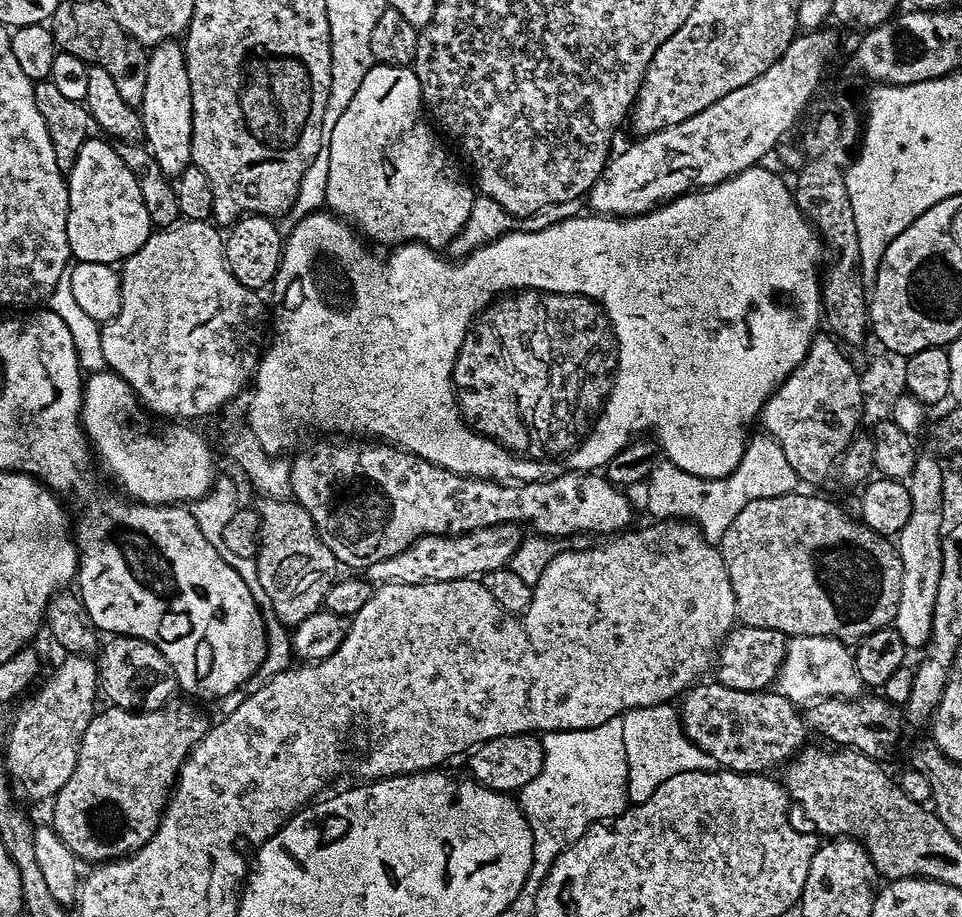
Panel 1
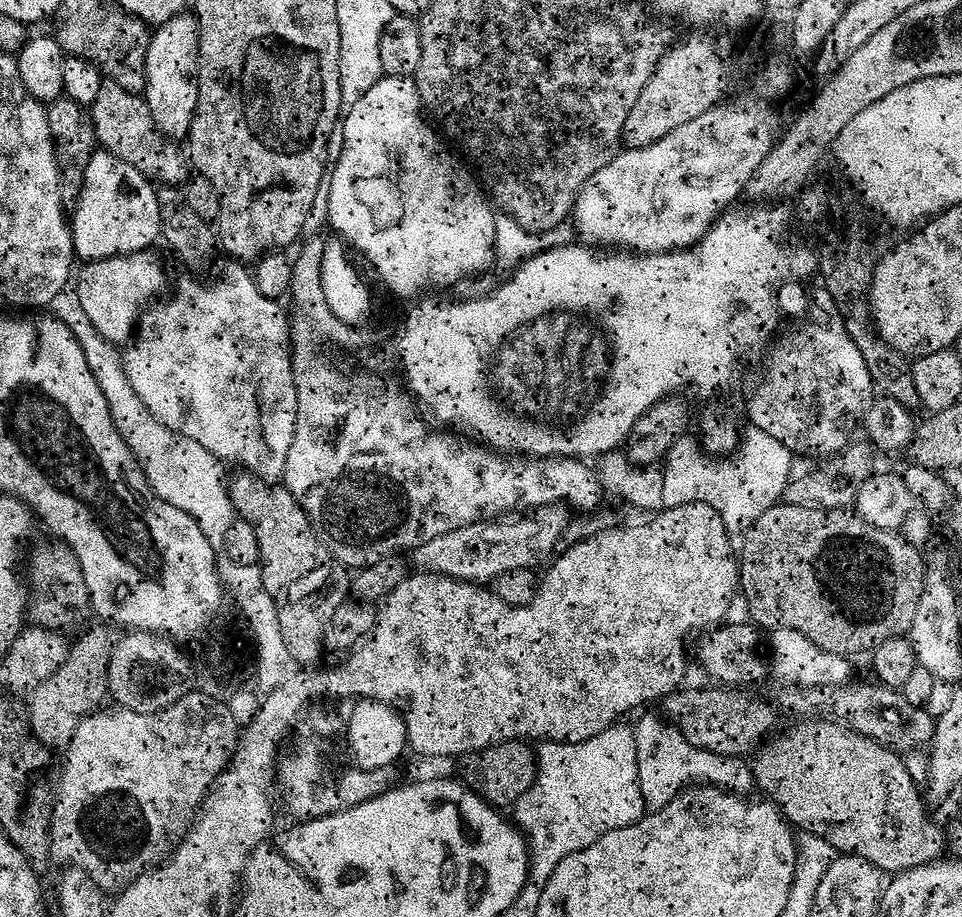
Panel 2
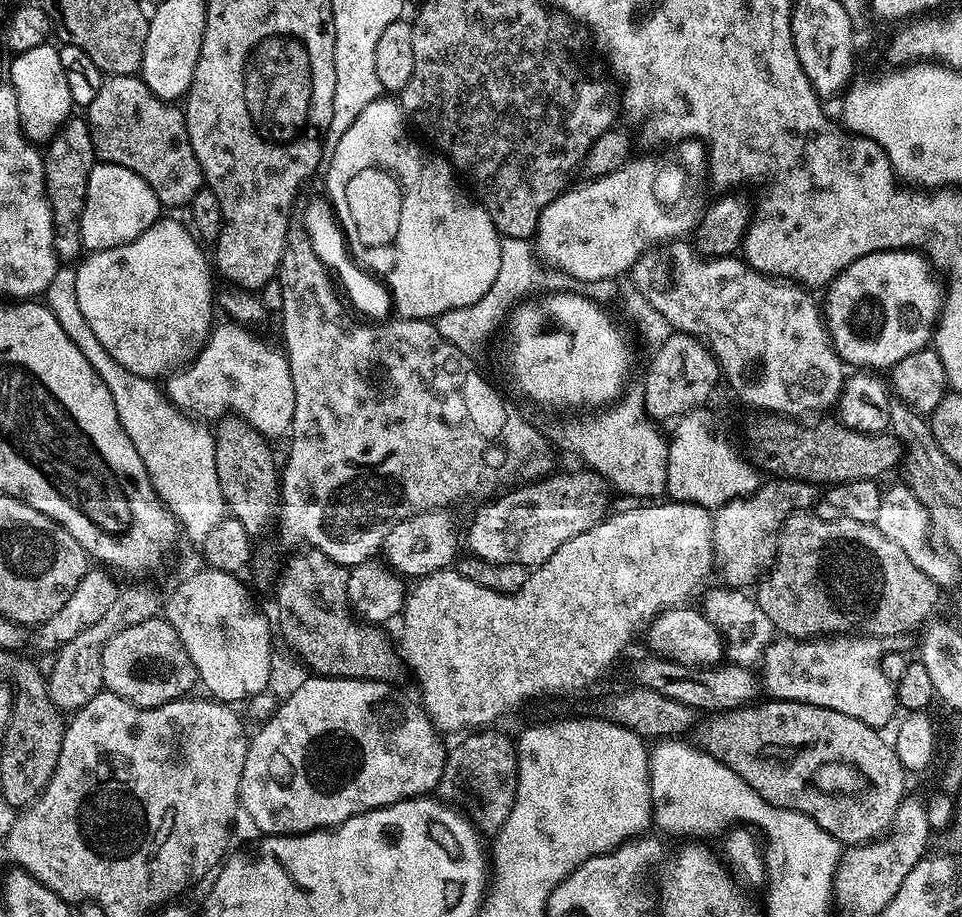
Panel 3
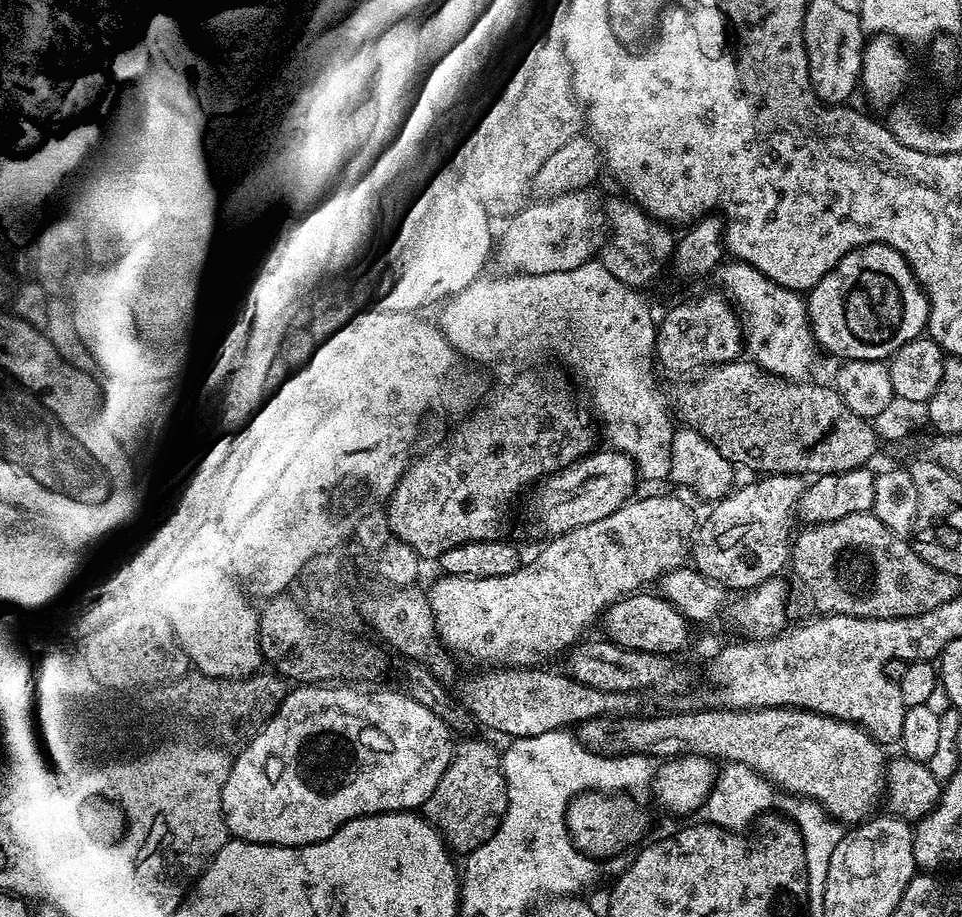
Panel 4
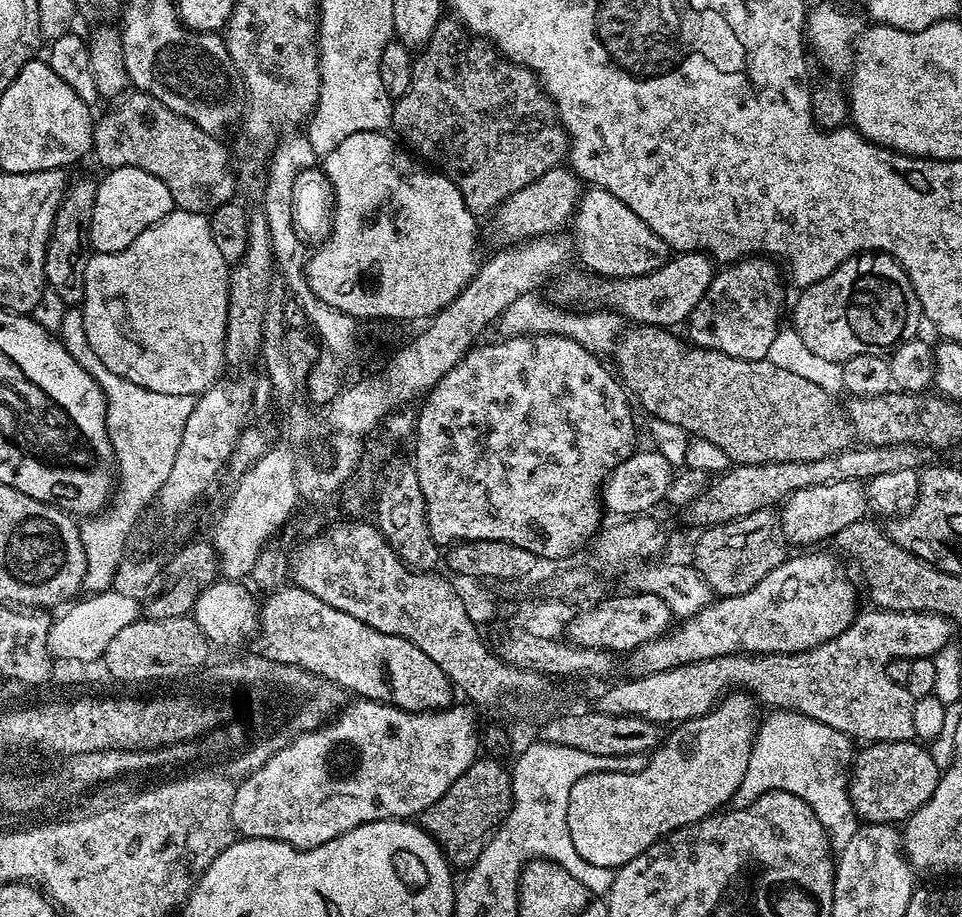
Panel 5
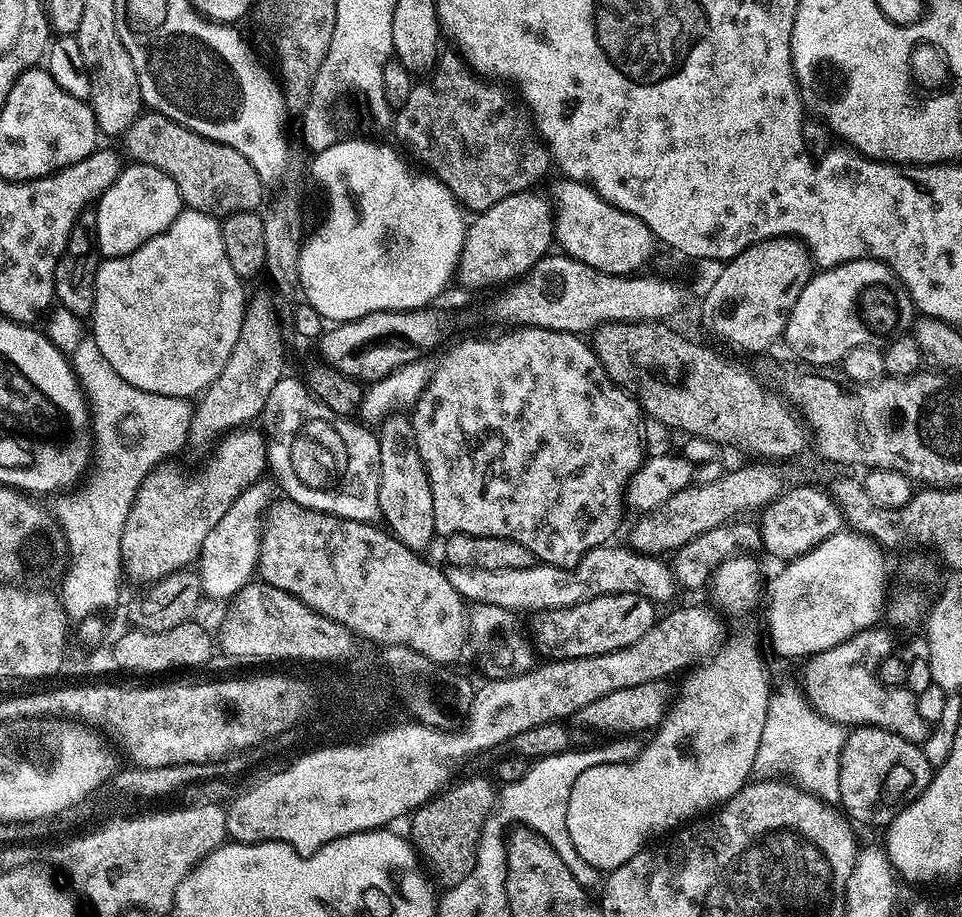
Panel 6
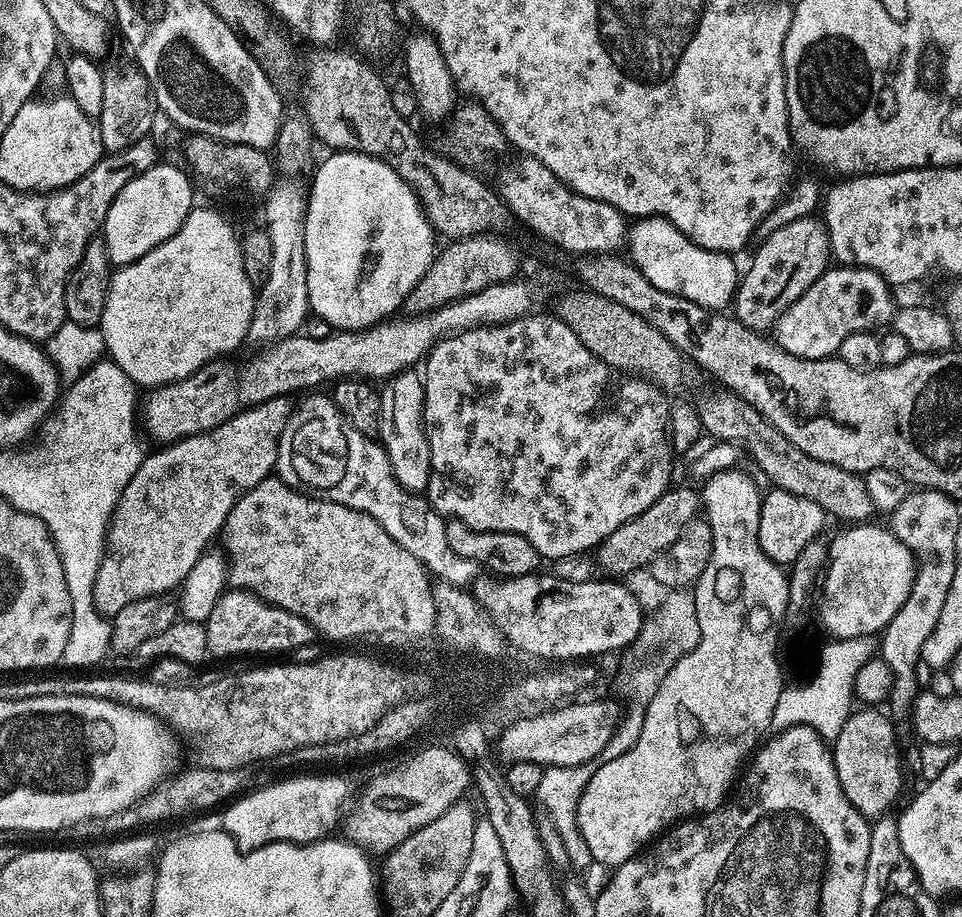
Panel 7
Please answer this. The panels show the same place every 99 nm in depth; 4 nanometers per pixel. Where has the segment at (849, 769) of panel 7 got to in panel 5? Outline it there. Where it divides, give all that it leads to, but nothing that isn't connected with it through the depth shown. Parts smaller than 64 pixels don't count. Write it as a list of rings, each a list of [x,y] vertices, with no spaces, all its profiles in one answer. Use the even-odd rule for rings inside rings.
[[[878,740],[861,748],[855,753],[847,785],[857,816],[869,824],[907,821],[931,798],[940,781],[942,770],[934,766],[931,751],[912,740]]]

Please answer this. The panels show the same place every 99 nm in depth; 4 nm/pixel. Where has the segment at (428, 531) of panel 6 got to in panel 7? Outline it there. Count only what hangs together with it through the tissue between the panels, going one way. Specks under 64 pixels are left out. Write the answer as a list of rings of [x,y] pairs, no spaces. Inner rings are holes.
[[[409,370],[390,376],[379,389],[379,394],[382,414],[378,440],[384,445],[384,453],[388,455],[394,478],[406,491],[423,493],[432,473],[432,463],[430,446],[424,433],[424,382],[421,373]]]

